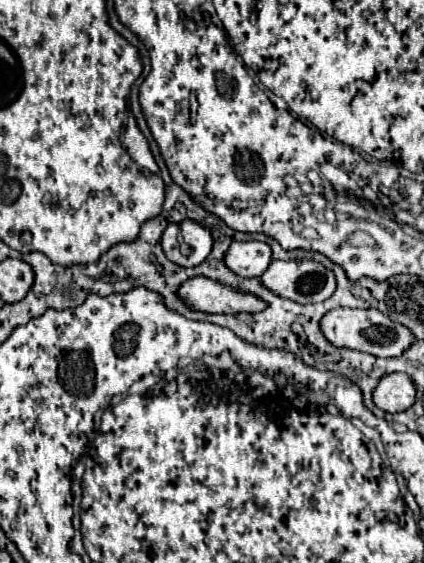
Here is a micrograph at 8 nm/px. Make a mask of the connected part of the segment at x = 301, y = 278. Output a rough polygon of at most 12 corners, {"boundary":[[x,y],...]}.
{"boundary":[[272,260],[262,282],[298,304],[324,302],[336,274],[314,260]]}

